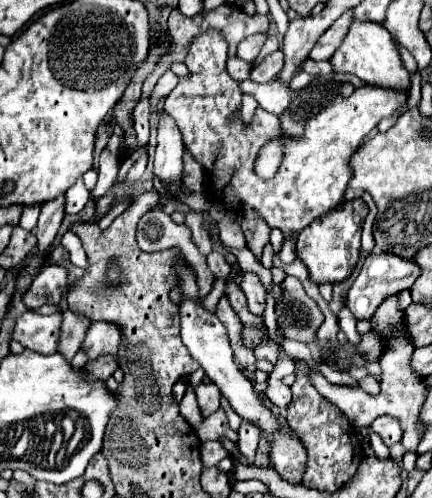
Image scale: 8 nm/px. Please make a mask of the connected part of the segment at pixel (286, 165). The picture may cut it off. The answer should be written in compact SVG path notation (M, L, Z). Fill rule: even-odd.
M210 29L198 35L184 61L188 77L182 77L164 99L164 109L180 127L188 151L204 167L212 199L218 199L228 207L236 203L236 211L256 211L270 229L280 229L284 239L290 239L314 219L338 207L352 177L348 167L350 155L380 119L390 117L398 107L406 105L408 97L398 91L366 85L356 89L348 99L330 97L324 101L320 111L306 121L302 137L284 137L280 115L268 113L262 107L256 107L248 125L242 121L242 91L238 81L228 75L226 59L228 43L220 31ZM274 139L284 141L284 161L276 175L264 181L254 173L254 163L260 149Z

